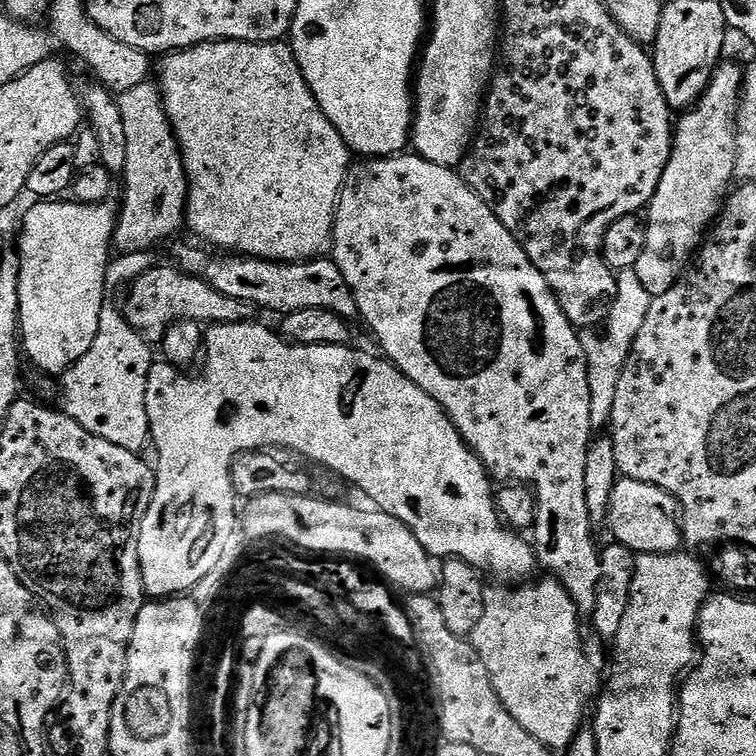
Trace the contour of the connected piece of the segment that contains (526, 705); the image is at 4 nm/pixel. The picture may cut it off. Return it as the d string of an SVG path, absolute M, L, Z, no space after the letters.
M547 579L540 580L537 584L524 582L519 586L496 586L500 588L493 592L492 589L485 591L482 618L478 618L478 626L474 626L470 639L482 662L486 662L486 670L490 670L494 690L502 706L510 710L514 722L518 722L518 726L522 726L526 734L534 734L534 738L538 738L538 742L548 748L567 750L570 742L579 734L581 728L585 727L584 711L587 708L589 711L590 701L601 691L602 676L600 680L595 666L588 661L588 656L584 653L580 611L576 609L570 594L559 580Z

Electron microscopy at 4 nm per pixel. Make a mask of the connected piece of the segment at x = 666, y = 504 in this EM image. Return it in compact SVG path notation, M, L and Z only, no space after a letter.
M617 479L614 490L610 494L610 510L606 528L612 531L611 539L615 543L626 546L637 554L666 554L679 552L682 548L682 525L678 519L678 505L675 498L666 494L666 490L658 486L650 486L646 482Z

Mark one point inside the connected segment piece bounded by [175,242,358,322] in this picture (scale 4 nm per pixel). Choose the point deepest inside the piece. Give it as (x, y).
(317, 284)

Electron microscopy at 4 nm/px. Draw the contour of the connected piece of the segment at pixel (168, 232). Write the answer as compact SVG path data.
M149 82L119 93L120 121L126 138L124 205L118 208L114 248L117 253L146 252L168 240L186 224L188 175L180 144L164 109L160 89Z

